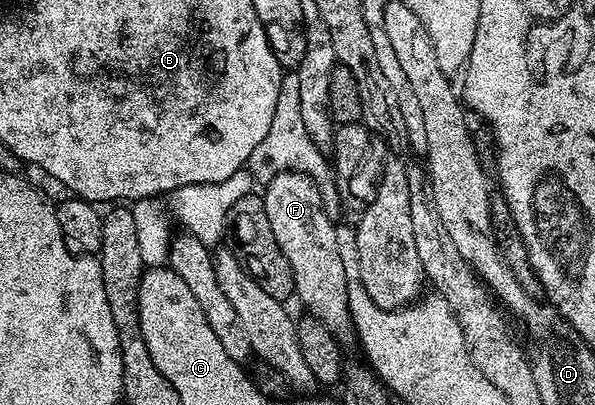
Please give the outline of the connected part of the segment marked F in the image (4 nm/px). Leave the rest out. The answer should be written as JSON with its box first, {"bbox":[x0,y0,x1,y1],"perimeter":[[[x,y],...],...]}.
{"bbox":[263,170,354,342],"perimeter":[[[288,170],[269,181],[263,197],[271,232],[275,232],[275,241],[283,248],[287,264],[291,264],[296,301],[301,301],[309,309],[306,311],[319,319],[338,342],[354,341],[353,317],[349,311],[350,282],[339,252],[337,226],[323,208],[320,188],[307,175]]]}

